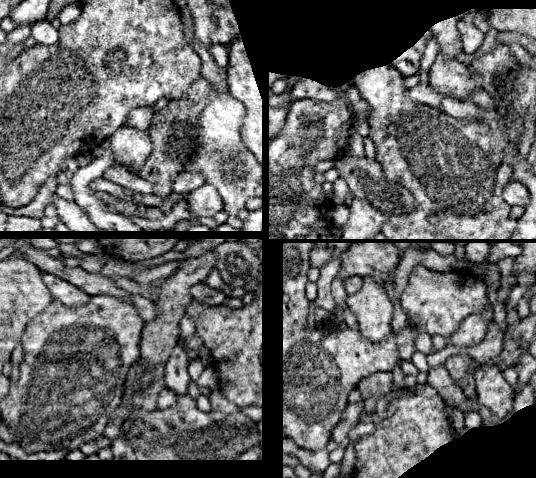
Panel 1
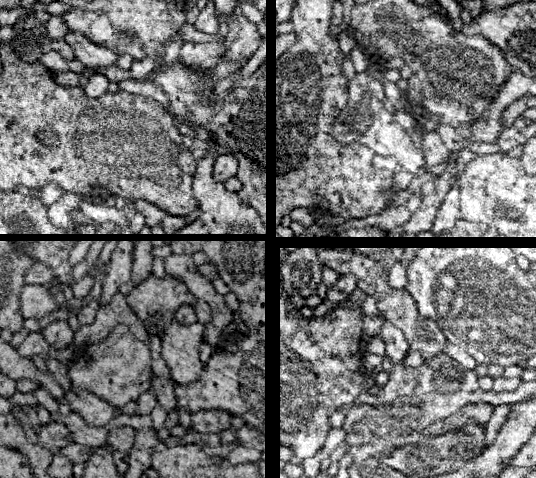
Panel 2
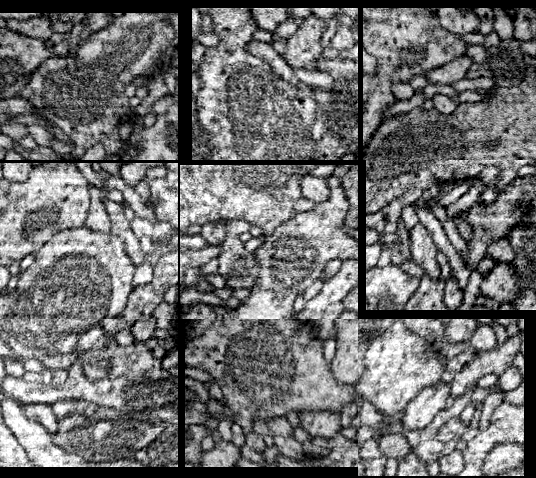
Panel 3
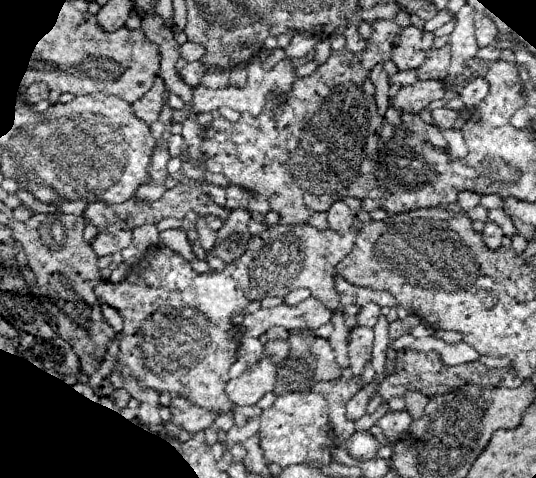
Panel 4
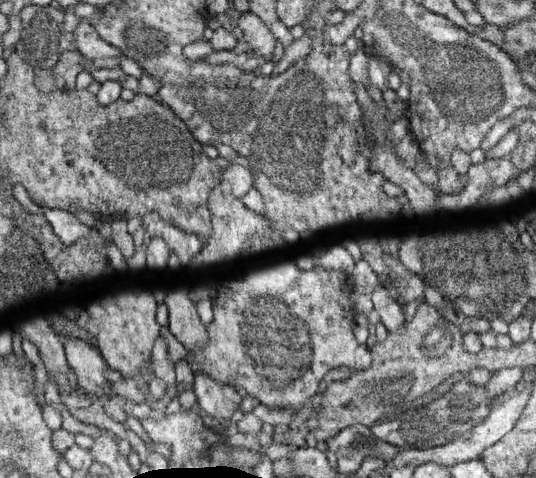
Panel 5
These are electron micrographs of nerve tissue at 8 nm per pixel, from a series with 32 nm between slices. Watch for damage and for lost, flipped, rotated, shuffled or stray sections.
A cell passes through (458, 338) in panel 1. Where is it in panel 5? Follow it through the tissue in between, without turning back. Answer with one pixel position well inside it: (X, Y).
(89, 368)

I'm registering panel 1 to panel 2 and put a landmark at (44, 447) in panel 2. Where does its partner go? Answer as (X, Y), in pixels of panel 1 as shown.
(534, 340)

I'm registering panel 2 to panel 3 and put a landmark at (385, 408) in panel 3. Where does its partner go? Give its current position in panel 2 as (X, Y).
(127, 402)

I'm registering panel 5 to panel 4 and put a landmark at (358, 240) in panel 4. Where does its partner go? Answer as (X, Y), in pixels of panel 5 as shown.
(208, 182)

